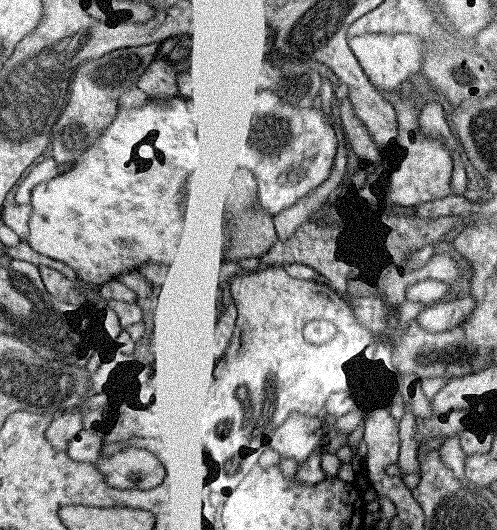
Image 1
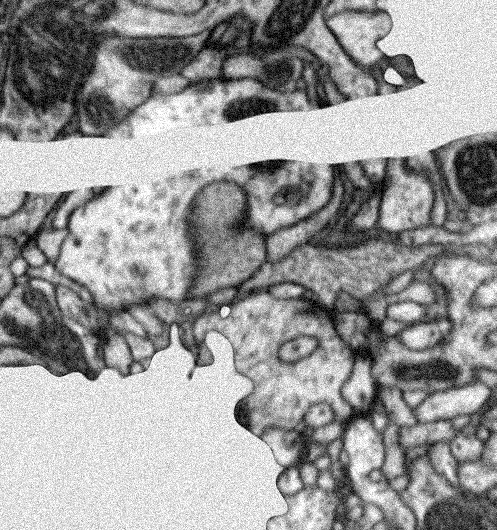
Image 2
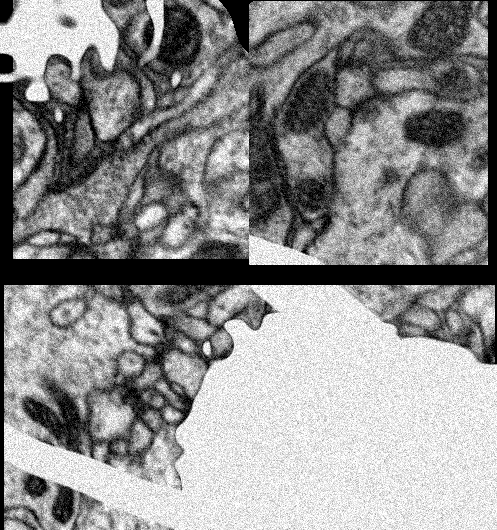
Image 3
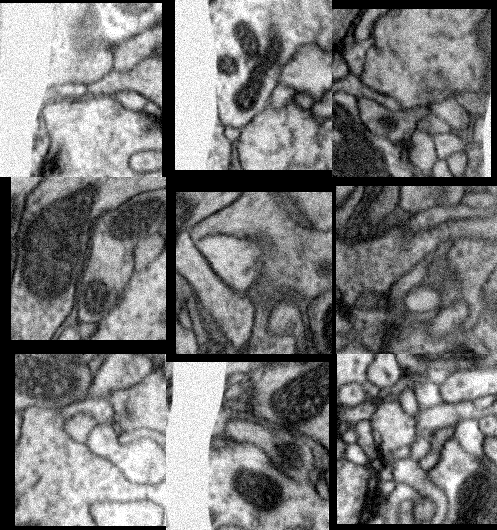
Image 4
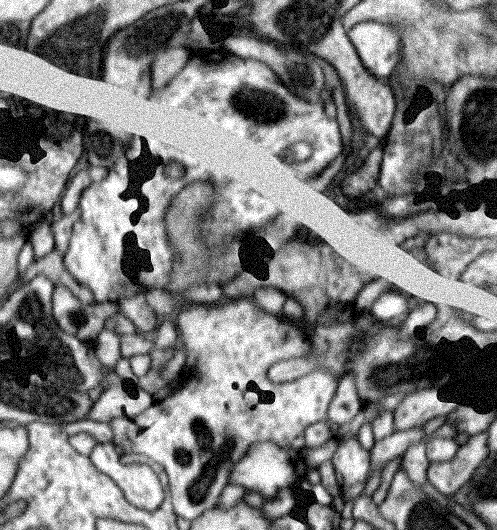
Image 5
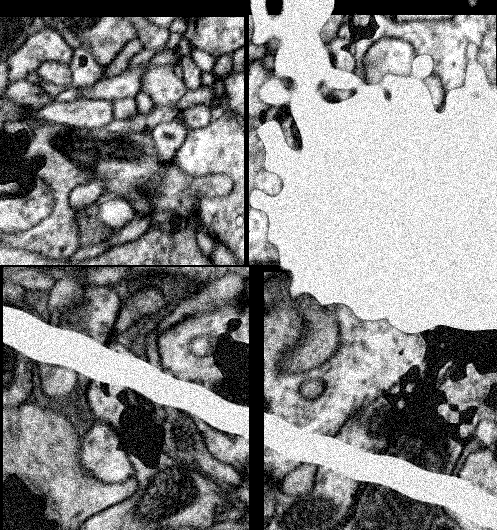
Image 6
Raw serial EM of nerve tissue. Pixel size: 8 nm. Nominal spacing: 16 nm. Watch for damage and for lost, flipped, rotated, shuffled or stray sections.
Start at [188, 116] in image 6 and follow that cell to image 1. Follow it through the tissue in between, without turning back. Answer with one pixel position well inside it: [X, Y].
[337, 405]

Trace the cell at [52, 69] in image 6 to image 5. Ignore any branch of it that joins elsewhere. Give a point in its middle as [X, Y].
[438, 451]

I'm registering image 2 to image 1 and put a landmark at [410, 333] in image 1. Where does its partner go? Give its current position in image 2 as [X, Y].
[390, 349]

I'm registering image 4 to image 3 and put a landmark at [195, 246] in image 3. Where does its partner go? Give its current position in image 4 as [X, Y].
[452, 346]

